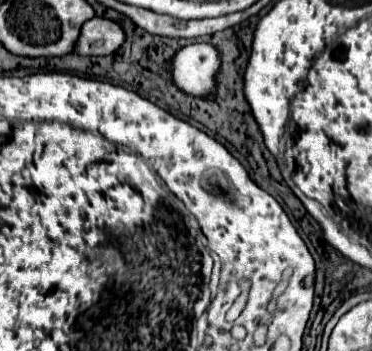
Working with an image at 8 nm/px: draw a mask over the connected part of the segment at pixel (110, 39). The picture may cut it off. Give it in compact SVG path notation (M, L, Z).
M93 17L83 23L81 35L73 45L73 53L77 55L111 55L115 49L121 47L125 41L125 33L119 23L103 19L103 17Z

